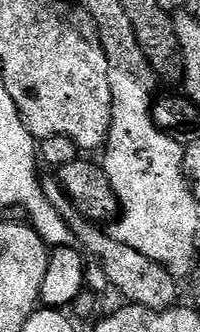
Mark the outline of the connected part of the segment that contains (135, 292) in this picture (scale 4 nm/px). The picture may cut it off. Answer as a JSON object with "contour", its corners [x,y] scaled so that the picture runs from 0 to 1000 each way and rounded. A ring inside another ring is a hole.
{"contour":[[[215,536],[205,563],[265,627],[300,642],[300,654],[335,672],[335,684],[375,705],[385,741],[445,777],[475,780],[515,804],[555,867],[570,877],[590,873],[630,898],[615,904],[635,916],[675,925],[735,925],[745,937],[830,937],[895,910],[895,843],[850,828],[820,798],[760,786],[760,774],[720,774],[720,762],[680,762],[680,750],[640,750],[640,738],[580,726],[555,705],[530,699],[525,708],[500,696],[510,690],[485,669],[430,663],[370,623],[360,602],[330,590],[285,536]]]}

